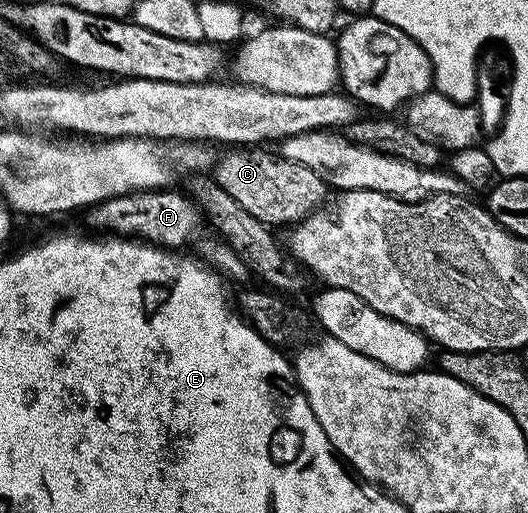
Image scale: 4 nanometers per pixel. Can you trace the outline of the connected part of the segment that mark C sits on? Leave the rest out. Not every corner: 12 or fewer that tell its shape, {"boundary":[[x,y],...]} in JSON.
{"boundary":[[260,147],[214,165],[264,225],[291,226],[325,200],[310,167]]}

